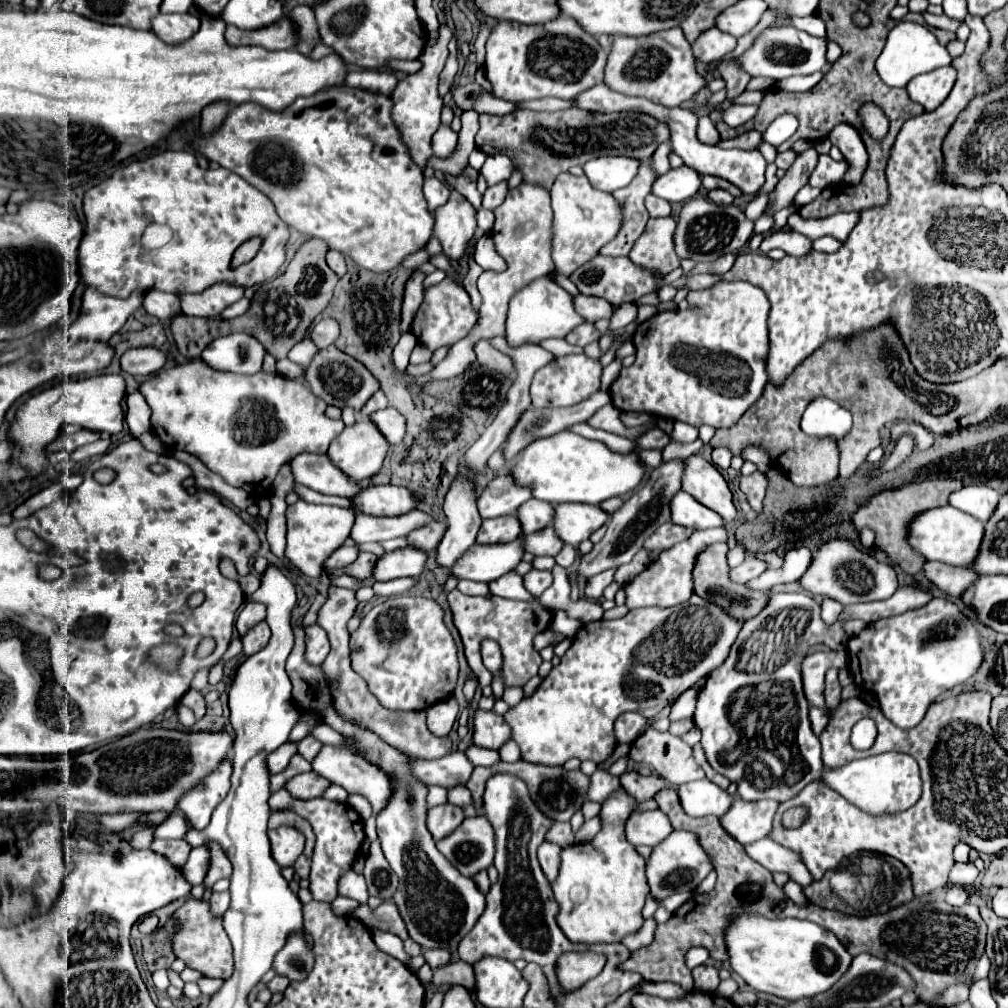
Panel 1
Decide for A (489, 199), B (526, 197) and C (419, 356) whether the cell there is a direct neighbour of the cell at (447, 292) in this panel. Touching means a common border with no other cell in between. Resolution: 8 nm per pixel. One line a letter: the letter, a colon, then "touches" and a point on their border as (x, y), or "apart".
A: apart
B: touches (468, 333)
C: touches (426, 346)

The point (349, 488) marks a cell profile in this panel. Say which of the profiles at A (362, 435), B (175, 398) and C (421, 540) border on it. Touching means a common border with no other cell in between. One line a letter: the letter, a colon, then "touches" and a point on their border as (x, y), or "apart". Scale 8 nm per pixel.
A: touches (340, 469)
B: touches (308, 452)
C: apart

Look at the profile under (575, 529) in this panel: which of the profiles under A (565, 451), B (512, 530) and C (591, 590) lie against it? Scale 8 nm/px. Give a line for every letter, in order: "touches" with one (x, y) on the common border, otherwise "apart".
A: touches (577, 502)
B: apart
C: apart

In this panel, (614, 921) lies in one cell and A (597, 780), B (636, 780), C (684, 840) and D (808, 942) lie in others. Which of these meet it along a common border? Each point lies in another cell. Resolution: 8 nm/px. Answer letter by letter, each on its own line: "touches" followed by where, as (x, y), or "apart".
A: touches (611, 796)
B: touches (627, 794)
C: touches (646, 878)
D: apart

